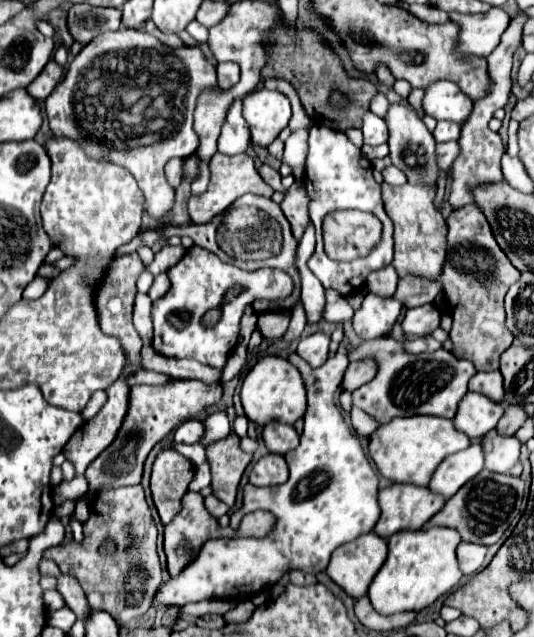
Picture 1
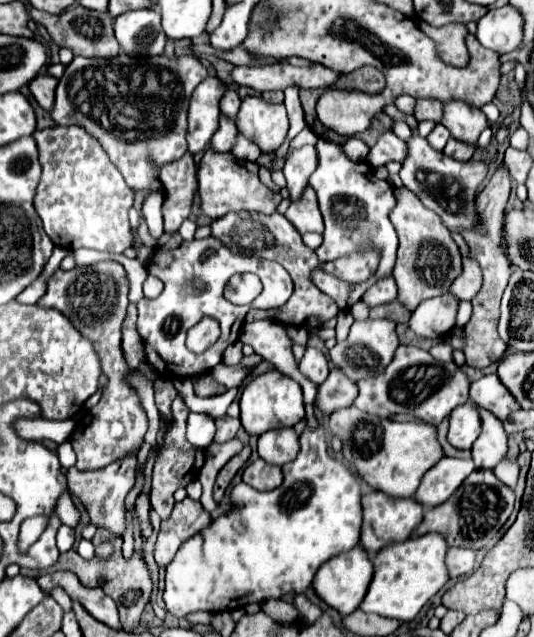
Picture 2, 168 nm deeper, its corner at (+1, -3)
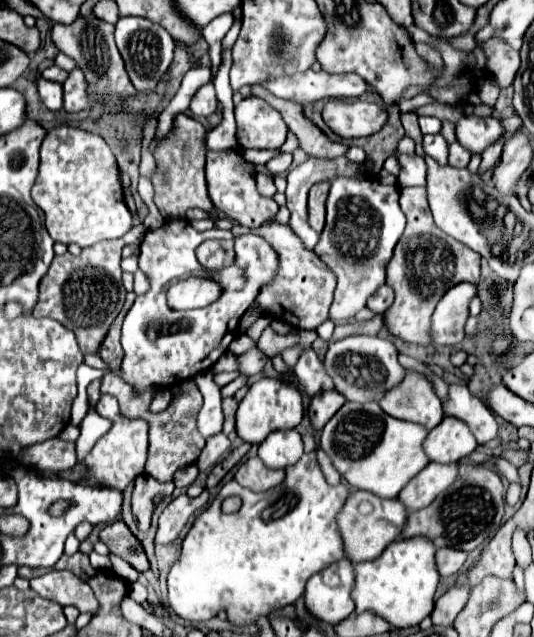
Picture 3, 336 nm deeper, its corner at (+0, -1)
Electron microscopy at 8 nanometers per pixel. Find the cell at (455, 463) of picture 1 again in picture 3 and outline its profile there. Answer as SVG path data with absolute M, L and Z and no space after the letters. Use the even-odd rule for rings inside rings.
M428 463L400 493L400 501L408 505L410 511L428 507L440 493L444 493L458 475L458 463Z

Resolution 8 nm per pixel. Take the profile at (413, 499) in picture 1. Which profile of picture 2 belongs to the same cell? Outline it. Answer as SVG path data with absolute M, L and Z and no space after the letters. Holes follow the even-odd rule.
M371 491L371 493L363 495L361 507L363 507L363 527L361 527L359 543L369 555L379 553L383 547L387 547L391 543L405 541L411 535L411 531L419 525L419 521L423 519L423 507L415 499L411 499L411 497L393 499L393 497L383 495L381 491Z

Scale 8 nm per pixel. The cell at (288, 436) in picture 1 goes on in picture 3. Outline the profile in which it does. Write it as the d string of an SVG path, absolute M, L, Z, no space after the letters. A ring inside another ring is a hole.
M296 429L272 431L258 447L258 457L270 469L284 469L294 465L304 453L302 437Z

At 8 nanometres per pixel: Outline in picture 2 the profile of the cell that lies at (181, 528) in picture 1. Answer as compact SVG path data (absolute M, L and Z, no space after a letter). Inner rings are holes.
M187 497L175 503L171 517L161 521L161 529L153 551L157 565L167 567L175 557L177 549L181 547L181 543L193 537L195 533L199 533L201 529L205 529L209 523L211 523L211 515L203 509L199 501Z

